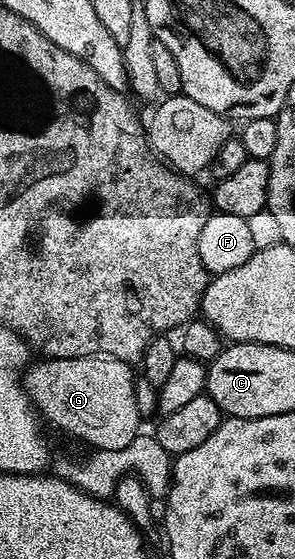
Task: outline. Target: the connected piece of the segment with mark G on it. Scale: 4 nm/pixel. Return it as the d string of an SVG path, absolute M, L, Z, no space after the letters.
M96 354L75 359L46 357L41 361L25 372L24 386L26 395L47 424L55 423L60 430L83 439L87 448L95 451L124 449L140 433L134 388L136 374L127 360Z

